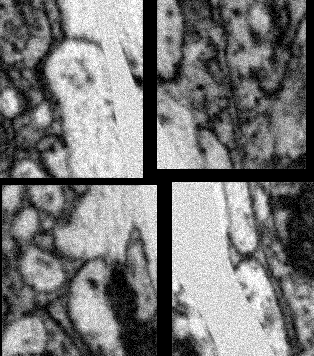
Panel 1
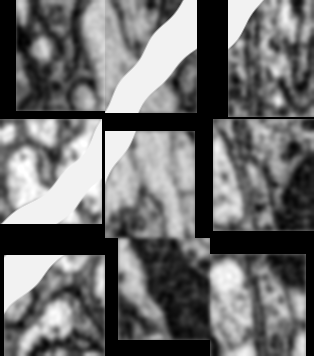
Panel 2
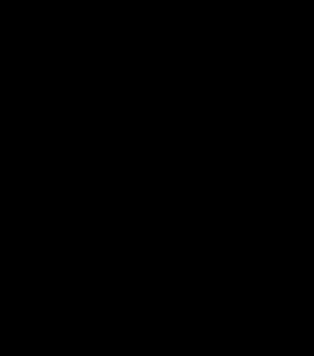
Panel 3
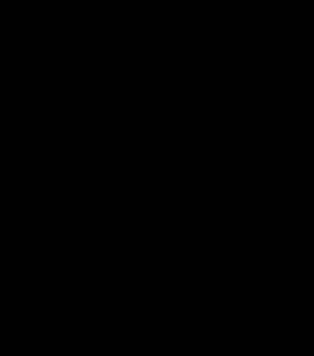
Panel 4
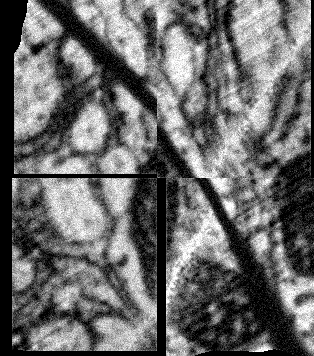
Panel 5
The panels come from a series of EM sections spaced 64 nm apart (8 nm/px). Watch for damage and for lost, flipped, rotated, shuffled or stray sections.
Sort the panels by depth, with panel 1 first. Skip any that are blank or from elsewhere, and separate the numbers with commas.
1, 2, 5

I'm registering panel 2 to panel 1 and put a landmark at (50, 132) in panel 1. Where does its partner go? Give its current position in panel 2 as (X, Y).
(81, 81)

